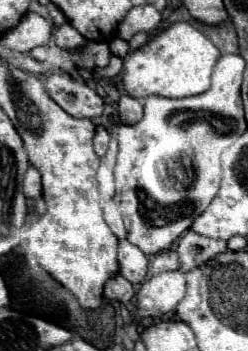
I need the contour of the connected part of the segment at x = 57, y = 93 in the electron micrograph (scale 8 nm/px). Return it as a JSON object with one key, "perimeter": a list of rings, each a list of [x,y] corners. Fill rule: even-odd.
{"perimeter":[[[65,74],[47,76],[45,90],[67,114],[75,118],[99,118],[103,114],[103,100],[97,92]]]}

